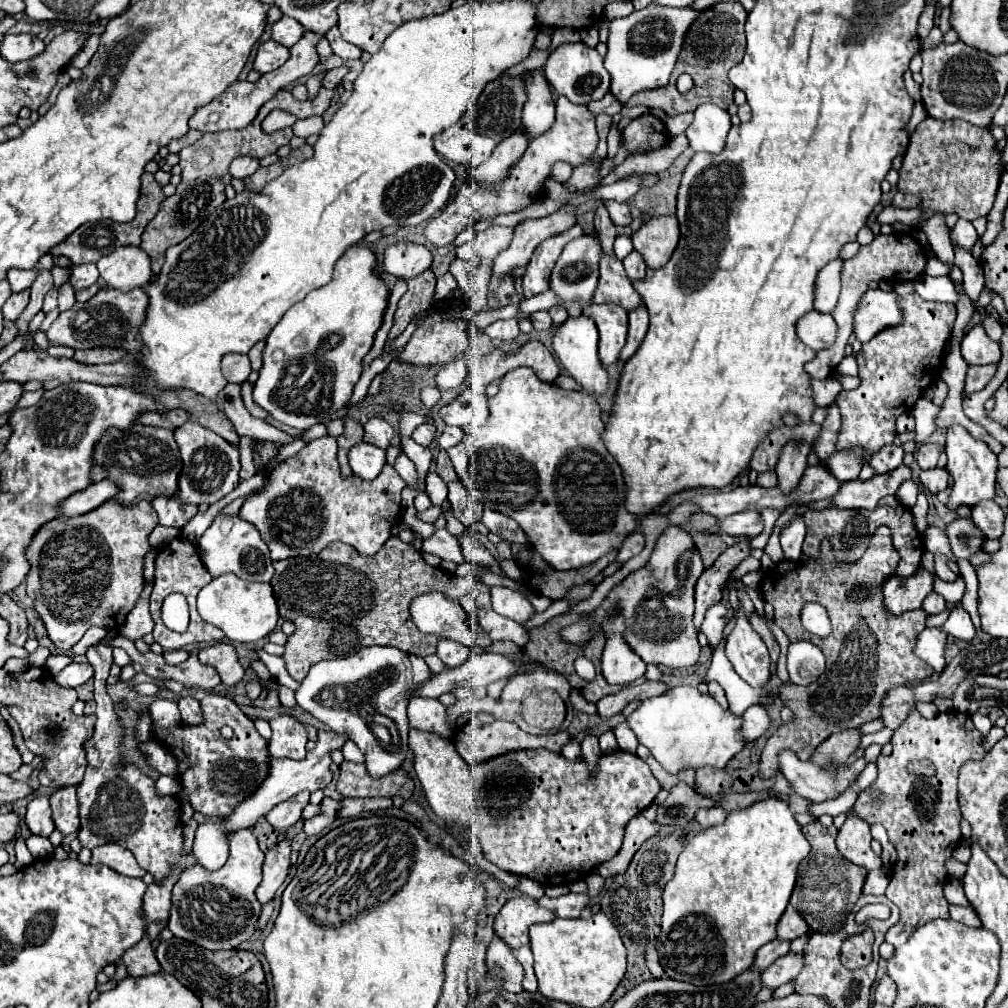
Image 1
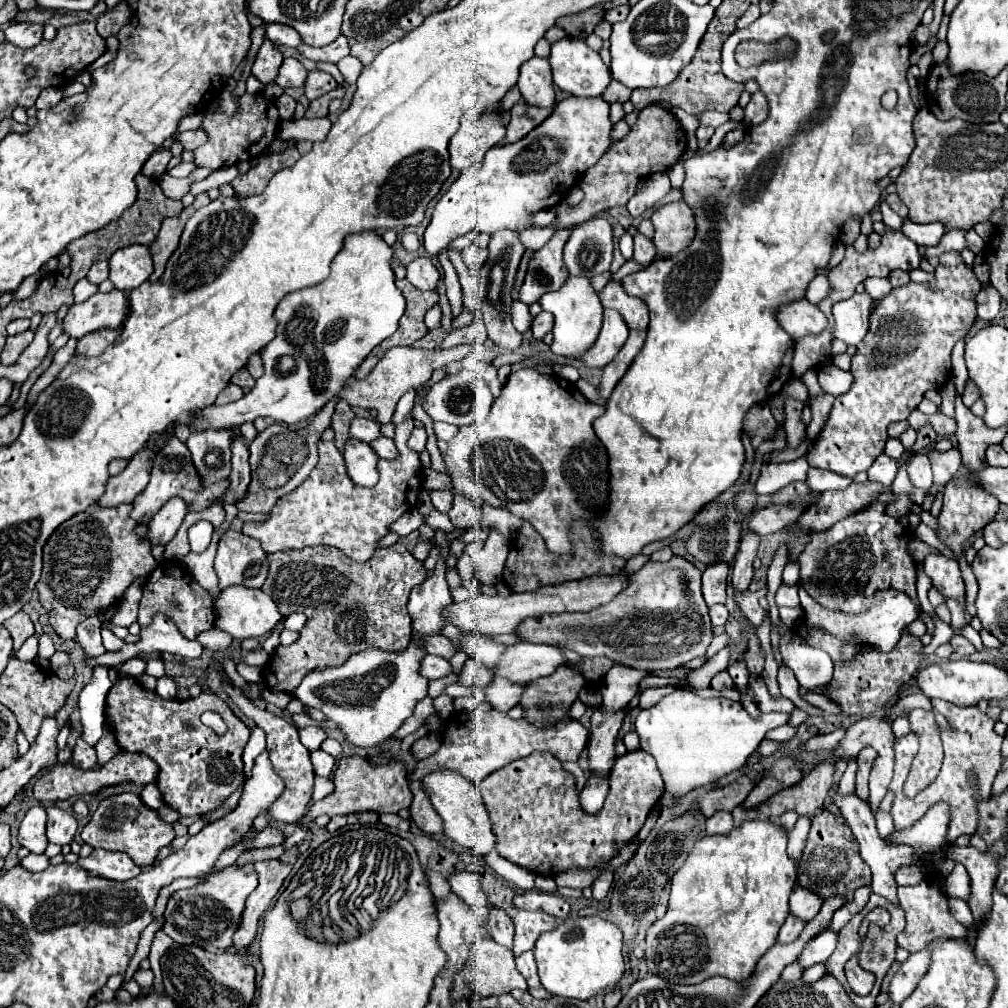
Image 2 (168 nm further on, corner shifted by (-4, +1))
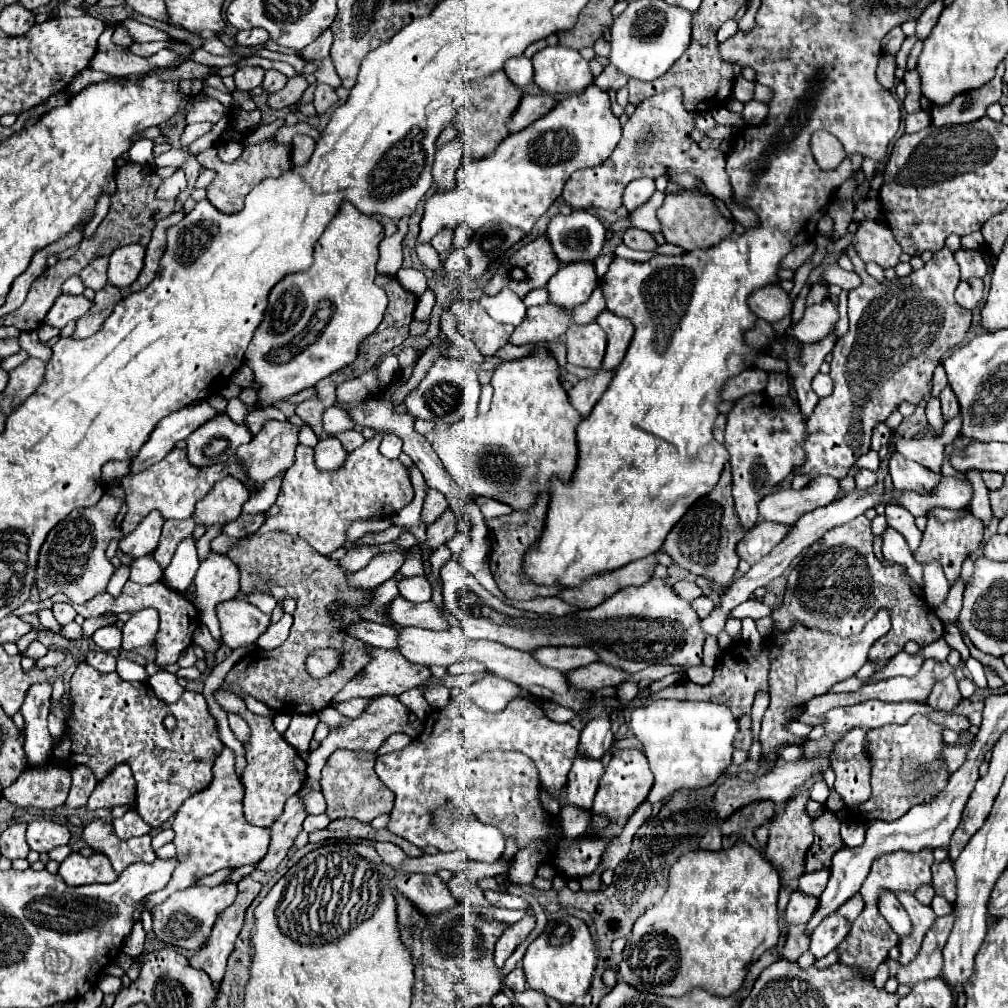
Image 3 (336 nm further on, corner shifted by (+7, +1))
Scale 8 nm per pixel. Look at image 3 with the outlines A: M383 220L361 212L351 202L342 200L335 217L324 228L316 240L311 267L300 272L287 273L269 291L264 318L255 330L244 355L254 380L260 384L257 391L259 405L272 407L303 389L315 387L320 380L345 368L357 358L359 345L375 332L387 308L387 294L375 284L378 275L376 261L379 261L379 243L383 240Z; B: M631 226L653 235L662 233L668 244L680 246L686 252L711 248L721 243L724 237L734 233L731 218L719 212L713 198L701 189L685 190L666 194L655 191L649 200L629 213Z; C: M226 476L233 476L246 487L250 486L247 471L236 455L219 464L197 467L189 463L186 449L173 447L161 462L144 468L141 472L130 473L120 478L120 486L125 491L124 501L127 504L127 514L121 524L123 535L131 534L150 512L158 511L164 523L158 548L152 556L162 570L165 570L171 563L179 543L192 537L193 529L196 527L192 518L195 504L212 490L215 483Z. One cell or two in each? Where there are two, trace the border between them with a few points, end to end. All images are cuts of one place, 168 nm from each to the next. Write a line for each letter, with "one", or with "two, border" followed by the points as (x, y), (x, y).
A: one
B: two, border (666, 195), (661, 205), (655, 211), (662, 232)
C: two, border (191, 517), (172, 518), (164, 521)

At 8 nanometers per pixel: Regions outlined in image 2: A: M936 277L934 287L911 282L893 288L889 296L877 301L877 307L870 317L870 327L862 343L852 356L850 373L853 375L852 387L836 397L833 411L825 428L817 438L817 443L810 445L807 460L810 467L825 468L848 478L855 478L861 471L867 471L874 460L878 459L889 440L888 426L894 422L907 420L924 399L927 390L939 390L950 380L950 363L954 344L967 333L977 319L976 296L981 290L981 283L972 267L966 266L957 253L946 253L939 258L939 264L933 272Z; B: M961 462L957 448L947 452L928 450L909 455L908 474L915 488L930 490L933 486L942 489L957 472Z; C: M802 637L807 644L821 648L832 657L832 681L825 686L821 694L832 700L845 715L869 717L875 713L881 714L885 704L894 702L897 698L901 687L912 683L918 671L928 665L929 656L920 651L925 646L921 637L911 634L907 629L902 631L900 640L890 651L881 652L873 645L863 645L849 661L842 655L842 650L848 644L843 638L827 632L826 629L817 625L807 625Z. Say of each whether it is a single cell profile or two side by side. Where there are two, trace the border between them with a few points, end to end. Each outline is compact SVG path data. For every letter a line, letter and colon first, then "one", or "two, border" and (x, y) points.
A: one
B: two, border (927, 452), (932, 473), (932, 485)
C: one

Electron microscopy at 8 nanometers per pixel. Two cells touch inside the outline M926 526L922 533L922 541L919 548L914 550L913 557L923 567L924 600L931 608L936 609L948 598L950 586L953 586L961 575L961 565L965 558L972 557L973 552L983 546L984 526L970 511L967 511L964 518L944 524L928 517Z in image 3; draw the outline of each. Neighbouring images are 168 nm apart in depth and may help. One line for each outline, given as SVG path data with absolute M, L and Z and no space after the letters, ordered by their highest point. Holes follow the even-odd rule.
M967 511L964 518L944 524L939 523L935 518L928 517L926 526L926 530L922 533L922 541L920 541L919 548L914 550L913 557L919 565L938 563L943 569L948 584L953 586L961 575L961 565L965 558L972 557L973 552L983 546L984 526L970 511Z
M935 562L928 564L922 564L923 578L924 578L924 600L931 608L938 608L946 598L948 598L948 592L950 584L948 584L947 578L945 578L943 569Z

